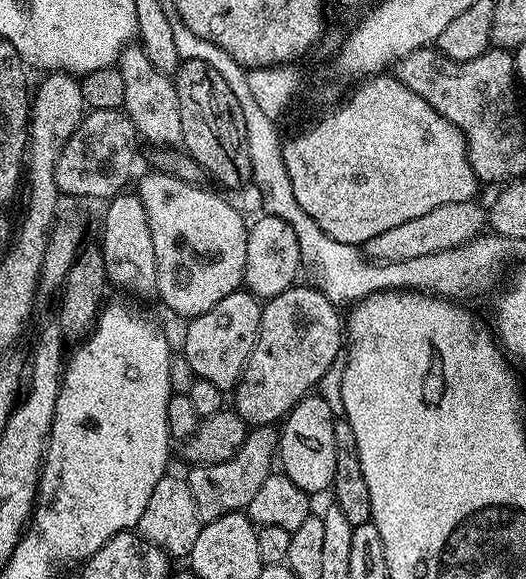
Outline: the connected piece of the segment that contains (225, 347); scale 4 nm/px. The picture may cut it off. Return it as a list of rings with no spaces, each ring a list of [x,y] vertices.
[[[238,290],[227,294],[216,306],[211,306],[207,314],[199,314],[188,321],[185,328],[185,348],[183,355],[191,362],[194,377],[207,382],[215,382],[223,390],[229,390],[241,378],[241,372],[261,329],[262,301],[248,290]]]

